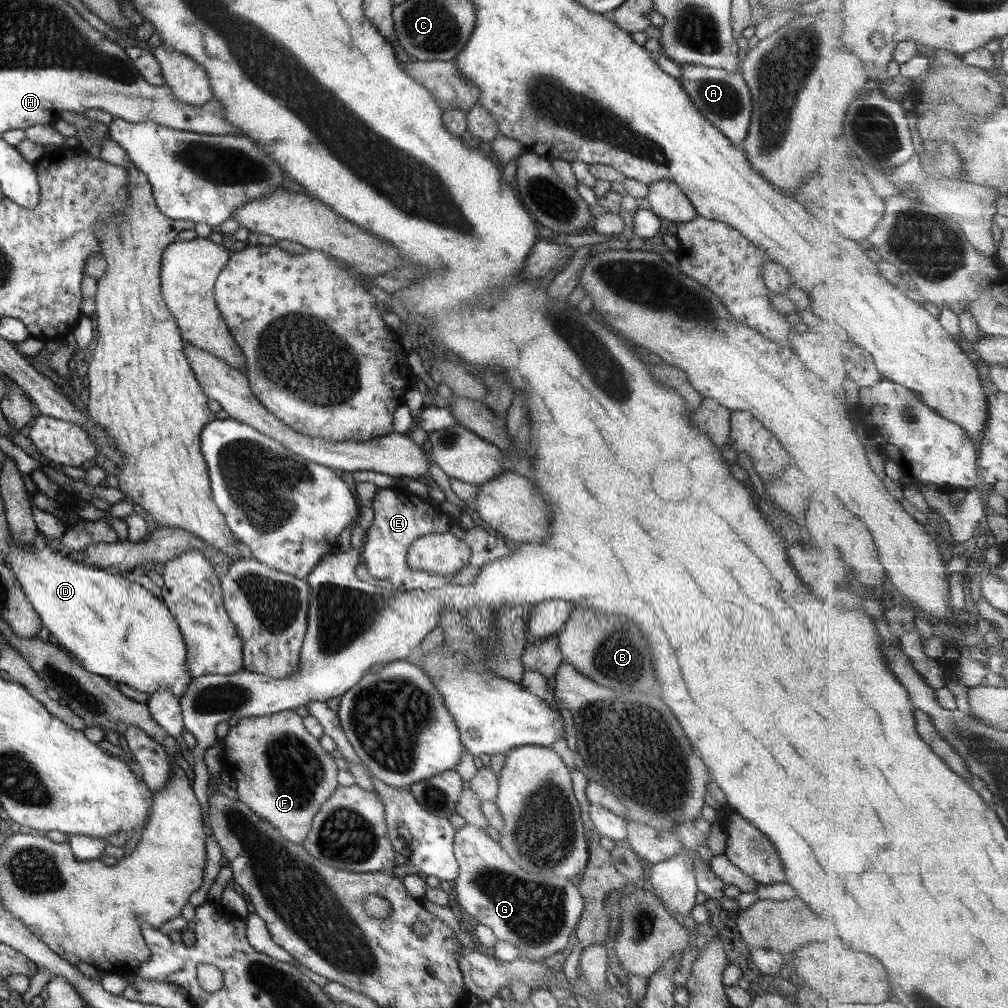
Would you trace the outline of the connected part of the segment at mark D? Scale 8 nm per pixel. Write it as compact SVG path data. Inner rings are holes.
M41 540L27 550L11 542L8 544L10 545L5 556L5 567L15 575L31 608L39 615L43 628L47 628L49 635L64 652L76 659L87 672L128 684L148 696L155 689L169 689L170 694L178 700L188 680L193 676L184 669L185 644L173 615L161 598L153 597L141 585L130 582L121 575L69 560L67 556L54 552Z

